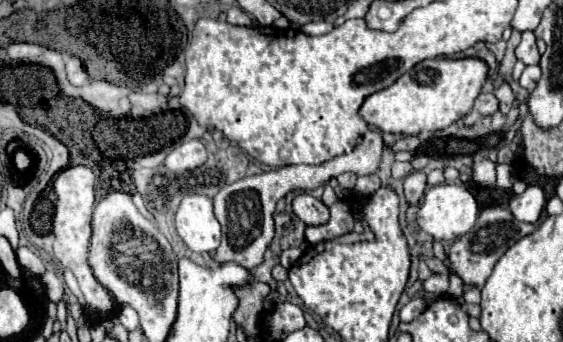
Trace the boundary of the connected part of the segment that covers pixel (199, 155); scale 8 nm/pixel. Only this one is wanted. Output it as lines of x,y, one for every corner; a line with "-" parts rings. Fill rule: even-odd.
190,140
176,146
164,160
164,166
170,172
186,172
202,166
206,162
206,148
202,140

